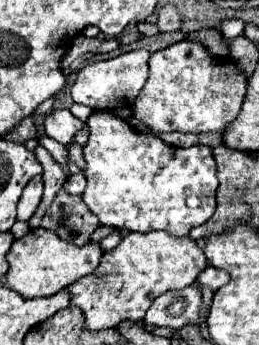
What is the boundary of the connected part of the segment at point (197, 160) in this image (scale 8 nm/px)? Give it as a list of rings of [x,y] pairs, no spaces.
[[[93,112],[87,120],[87,126],[89,126],[89,144],[85,146],[85,160],[87,160],[87,168],[83,170],[85,176],[87,176],[87,188],[85,188],[85,194],[83,194],[83,200],[85,204],[91,208],[93,214],[97,214],[99,222],[103,226],[111,226],[111,228],[119,228],[119,230],[129,230],[129,232],[151,232],[151,230],[163,230],[171,236],[187,236],[191,228],[195,226],[201,226],[205,224],[213,212],[215,212],[215,192],[217,192],[217,170],[215,170],[215,160],[213,160],[213,152],[209,146],[189,146],[189,148],[177,148],[177,146],[169,146],[165,144],[159,136],[153,136],[153,134],[141,134],[137,132],[135,128],[131,128],[123,118],[111,114],[111,112]]]

